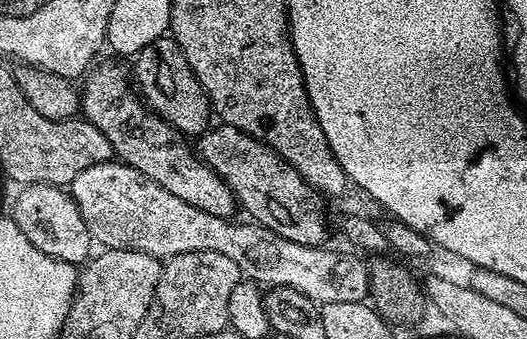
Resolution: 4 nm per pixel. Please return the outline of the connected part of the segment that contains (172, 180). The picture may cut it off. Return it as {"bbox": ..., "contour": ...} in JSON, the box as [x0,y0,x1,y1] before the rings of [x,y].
{"bbox":[80,62,236,219],"contour":[[[114,62],[97,66],[85,75],[80,86],[81,117],[108,136],[108,144],[112,144],[115,155],[127,166],[156,180],[156,184],[168,188],[172,196],[180,196],[184,204],[192,204],[192,208],[208,212],[208,216],[233,219],[236,203],[228,184],[224,184],[224,180],[208,168],[205,160],[198,157],[195,147],[186,143],[189,141],[175,126],[169,126],[147,107],[136,93],[127,67],[125,70]]]}

